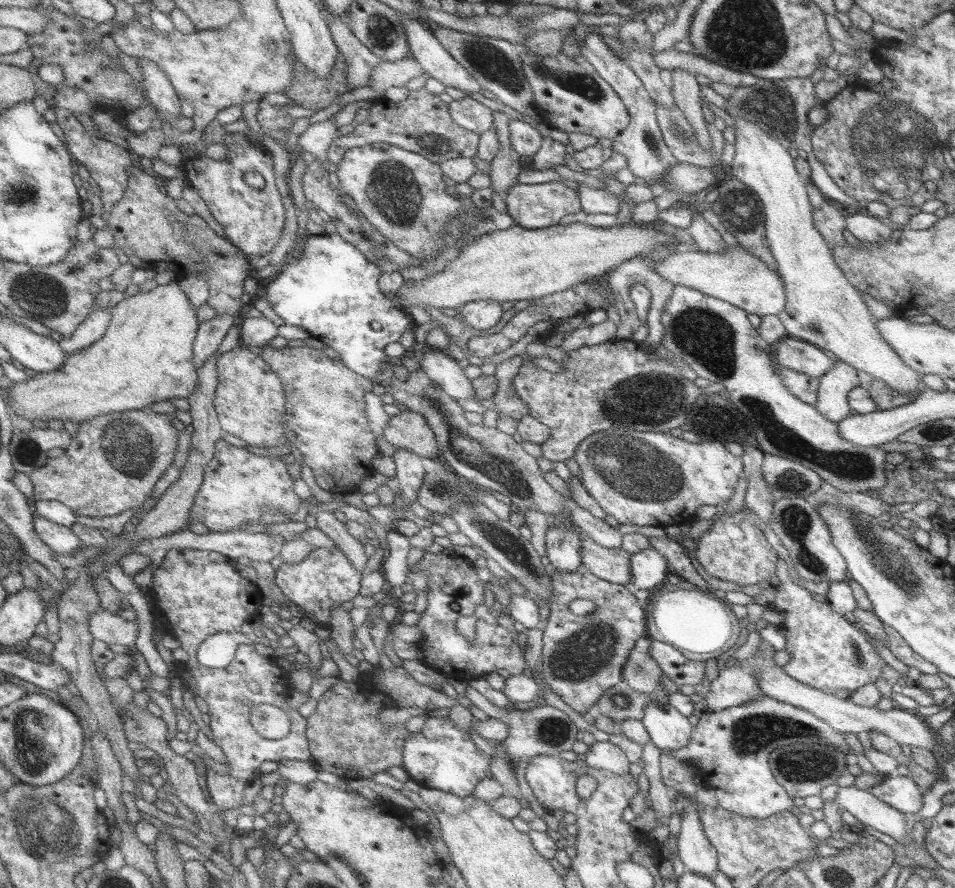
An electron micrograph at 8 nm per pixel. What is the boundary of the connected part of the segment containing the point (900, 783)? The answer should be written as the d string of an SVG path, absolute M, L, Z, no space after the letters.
M913 775L884 777L880 784L870 787L869 791L907 817L915 815L923 805L923 794Z

